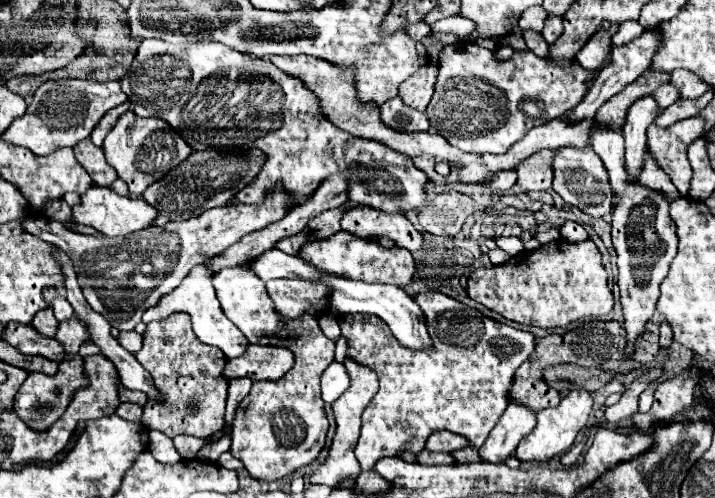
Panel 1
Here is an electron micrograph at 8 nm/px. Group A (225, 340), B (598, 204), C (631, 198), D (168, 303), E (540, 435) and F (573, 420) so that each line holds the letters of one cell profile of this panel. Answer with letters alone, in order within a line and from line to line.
A D
B
C
E F

